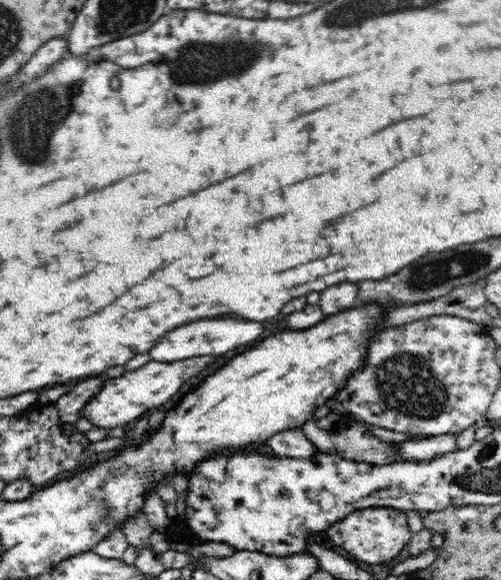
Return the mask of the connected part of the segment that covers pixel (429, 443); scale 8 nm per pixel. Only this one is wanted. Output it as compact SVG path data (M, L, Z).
M440 435L433 437L417 437L399 444L400 453L406 461L431 460L440 454L453 452L456 447L457 435Z

